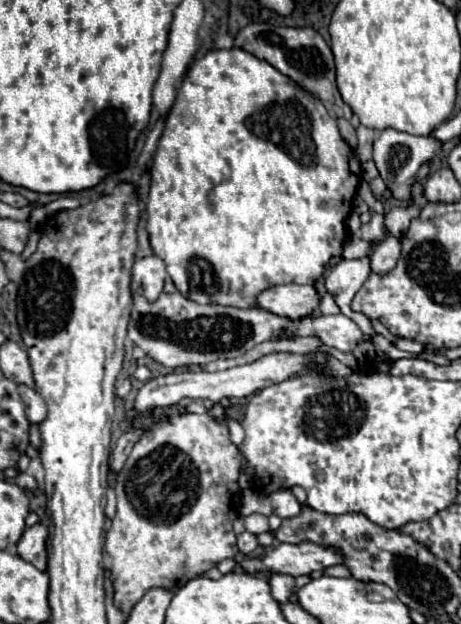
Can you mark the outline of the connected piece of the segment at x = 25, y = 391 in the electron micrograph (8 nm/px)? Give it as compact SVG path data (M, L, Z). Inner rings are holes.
M19 384L17 390L19 390L19 396L21 396L23 404L25 404L25 412L27 412L29 422L31 422L31 424L43 422L45 416L47 416L47 406L45 406L43 398L41 398L33 388L23 386L23 384Z

